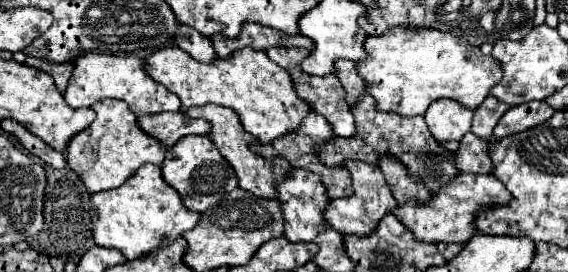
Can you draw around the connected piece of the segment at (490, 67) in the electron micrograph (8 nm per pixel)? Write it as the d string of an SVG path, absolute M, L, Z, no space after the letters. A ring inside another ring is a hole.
M394 30L384 36L366 36L366 58L356 62L360 78L366 82L366 92L376 100L376 108L402 116L424 114L426 108L438 98L452 98L468 108L478 108L490 94L490 88L502 78L502 68L492 56L484 56L476 46L440 30Z

